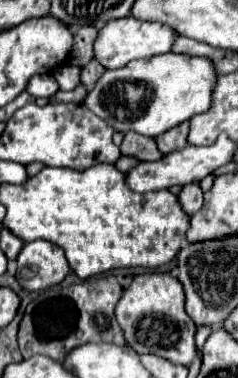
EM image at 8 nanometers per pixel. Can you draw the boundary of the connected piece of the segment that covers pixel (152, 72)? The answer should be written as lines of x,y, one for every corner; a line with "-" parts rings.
166,52
146,60
132,60
118,70
106,70
98,84
88,92
84,104
118,132
134,130
144,136
160,136
190,120
190,116
206,112
212,104
216,82
218,74
214,74
214,64
204,60
204,56

